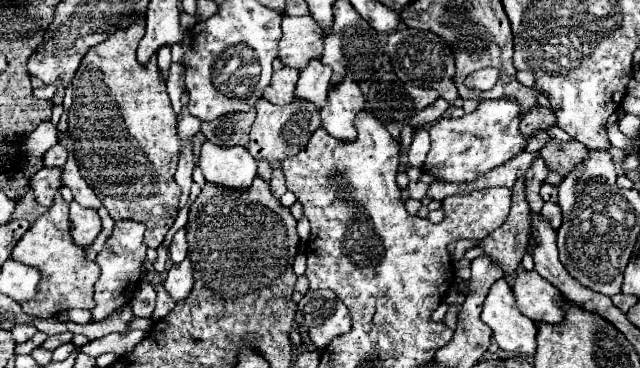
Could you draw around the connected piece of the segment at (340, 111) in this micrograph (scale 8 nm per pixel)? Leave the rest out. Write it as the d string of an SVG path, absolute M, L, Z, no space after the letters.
M344 78L330 90L328 106L320 110L322 128L340 142L354 142L354 118L360 110L364 110L364 96L352 78Z

